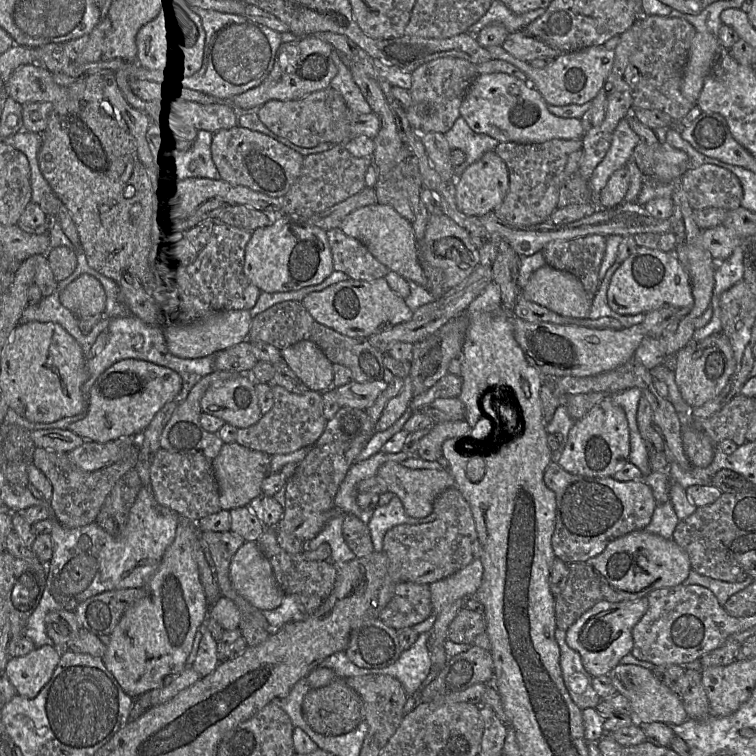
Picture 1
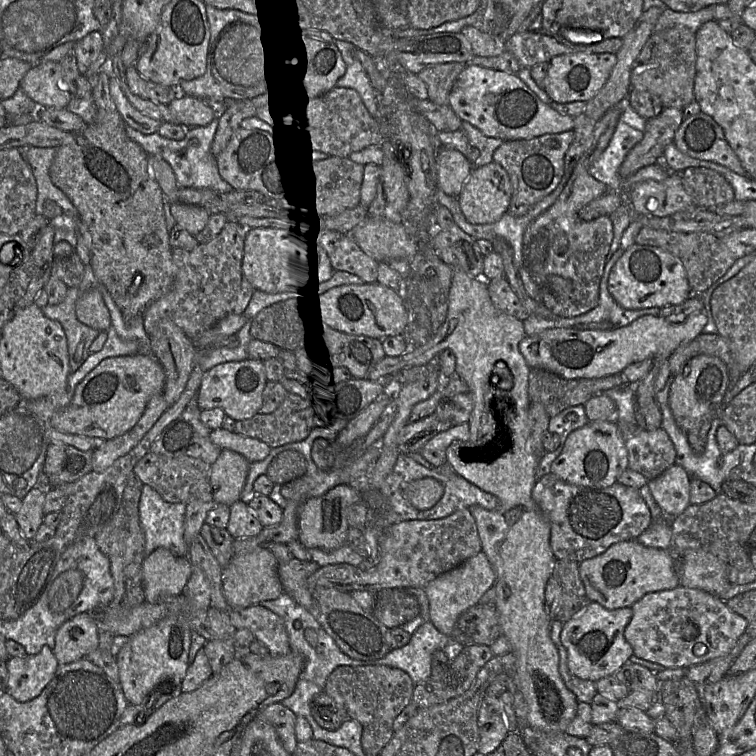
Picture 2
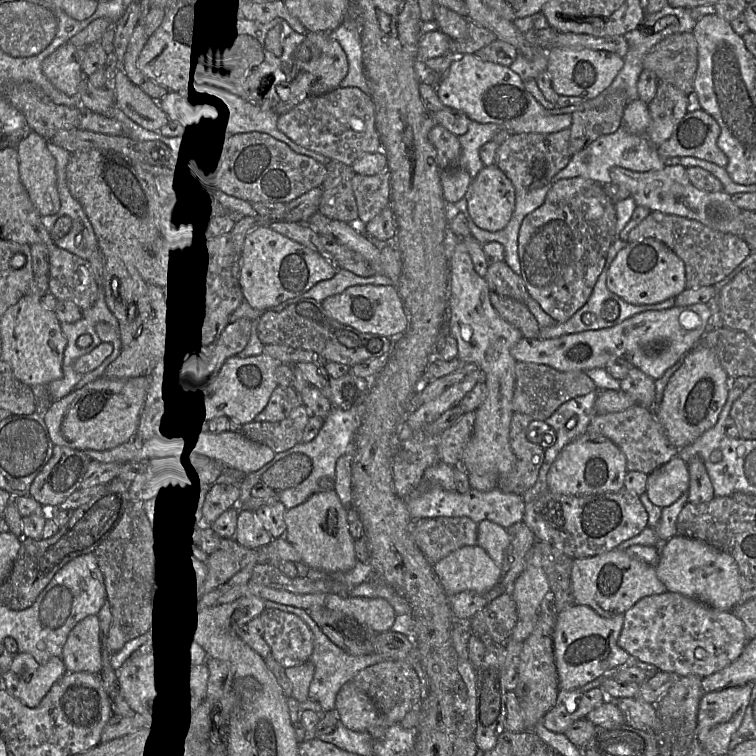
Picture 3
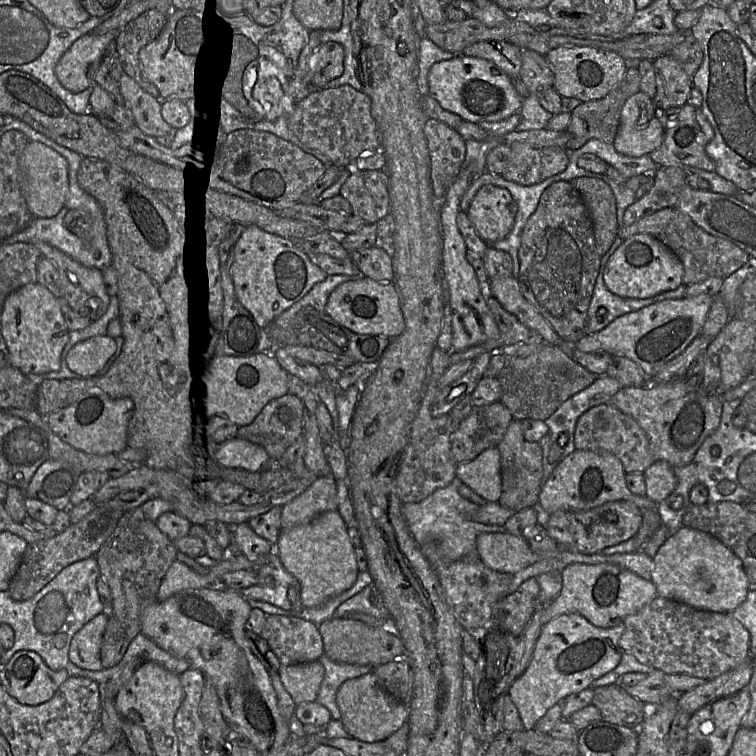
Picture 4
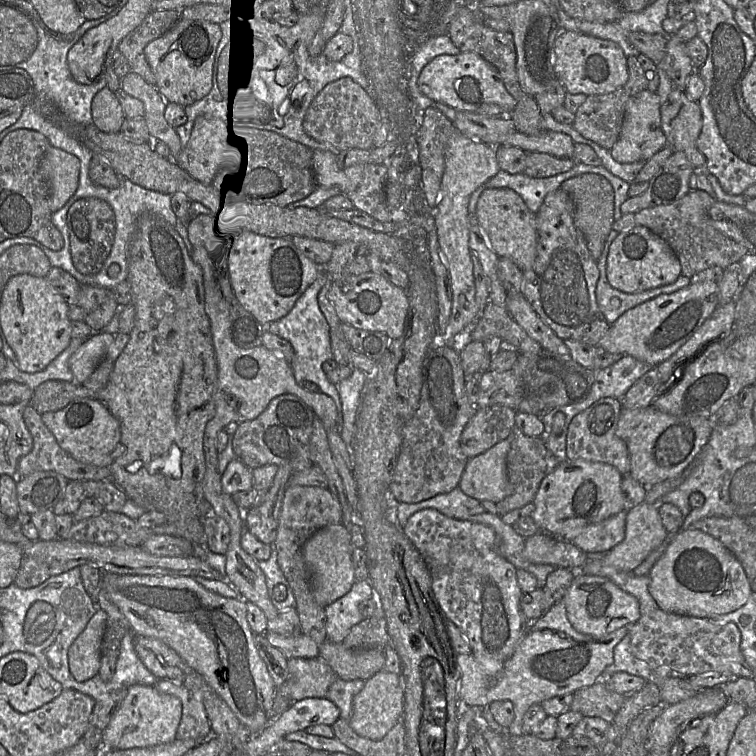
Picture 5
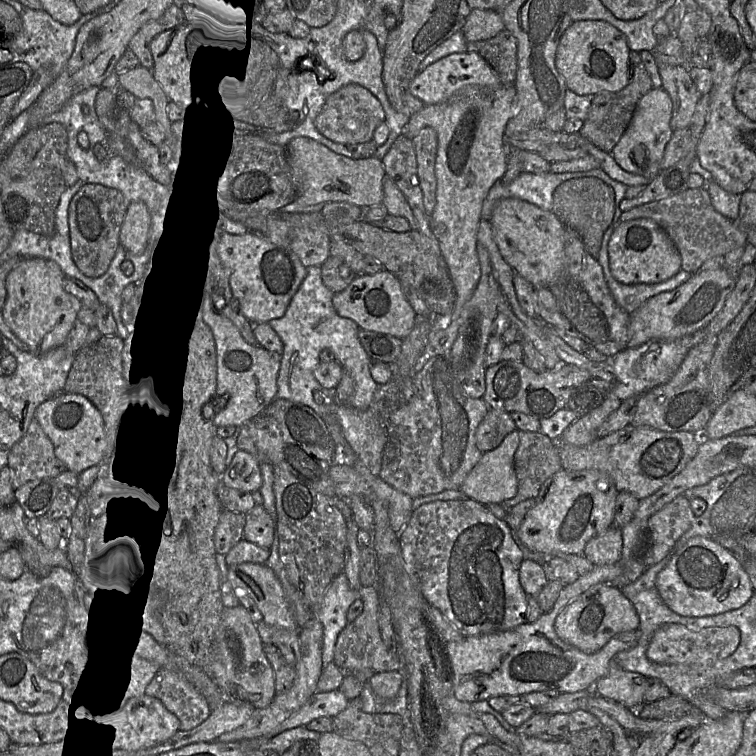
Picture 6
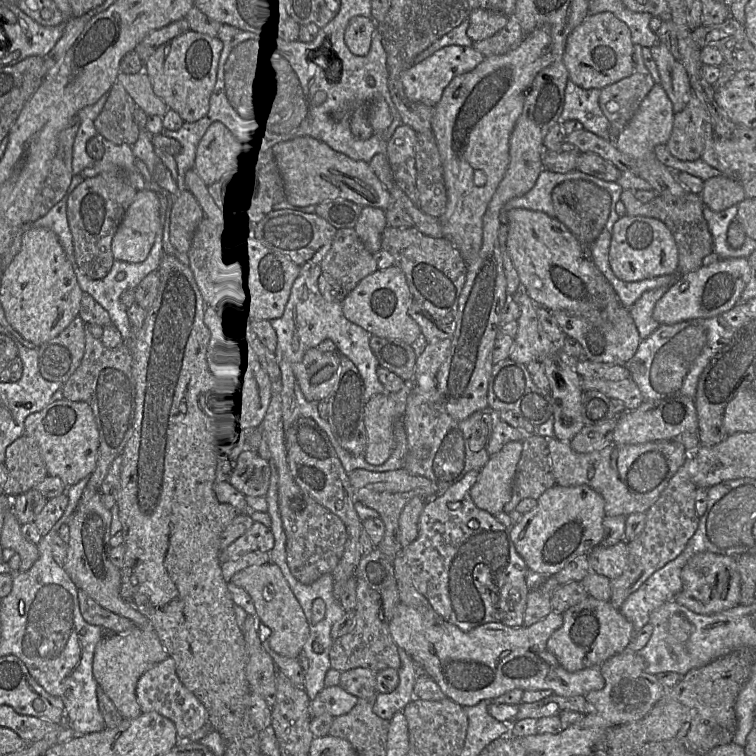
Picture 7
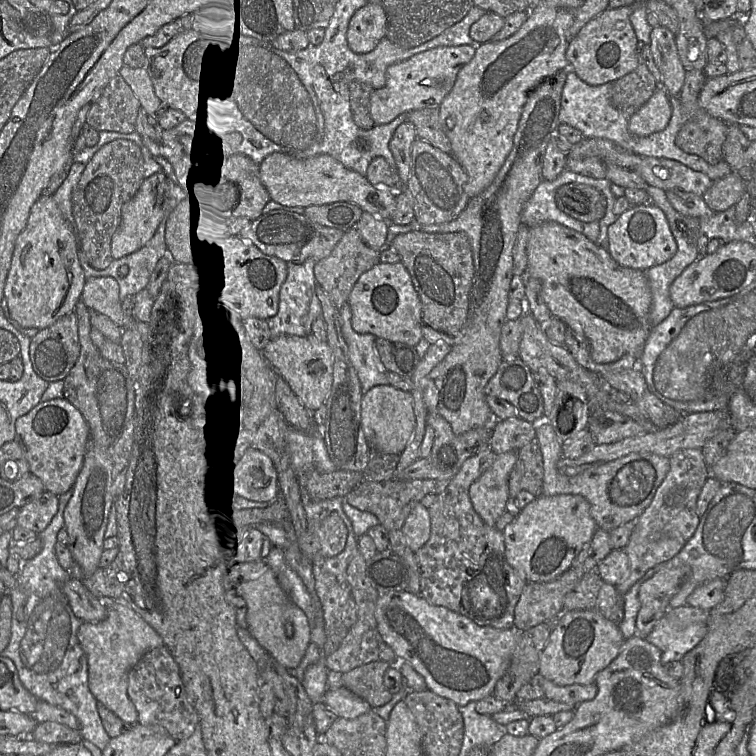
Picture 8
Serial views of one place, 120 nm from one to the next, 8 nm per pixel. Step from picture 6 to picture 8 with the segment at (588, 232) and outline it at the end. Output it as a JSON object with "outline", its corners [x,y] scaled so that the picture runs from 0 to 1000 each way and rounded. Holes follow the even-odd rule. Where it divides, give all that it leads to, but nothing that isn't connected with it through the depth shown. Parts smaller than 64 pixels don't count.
{"outline":[[[751,242],[741,246],[734,266],[745,282],[771,295],[792,292],[802,280],[800,261],[775,243]]]}

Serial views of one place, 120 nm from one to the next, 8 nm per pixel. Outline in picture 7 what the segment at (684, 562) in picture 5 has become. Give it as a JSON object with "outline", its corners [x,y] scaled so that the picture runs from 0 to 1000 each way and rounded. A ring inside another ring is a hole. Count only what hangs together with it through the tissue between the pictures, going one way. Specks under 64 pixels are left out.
{"outline":[[[926,730],[918,734],[905,749],[902,780],[893,795],[923,812],[943,812],[979,800],[980,763],[972,737]]]}

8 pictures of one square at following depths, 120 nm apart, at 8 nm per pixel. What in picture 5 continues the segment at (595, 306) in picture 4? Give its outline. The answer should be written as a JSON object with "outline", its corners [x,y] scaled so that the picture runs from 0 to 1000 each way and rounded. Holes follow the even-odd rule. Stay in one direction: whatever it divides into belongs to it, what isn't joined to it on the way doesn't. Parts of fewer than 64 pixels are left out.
{"outline":[[[808,303],[803,312],[794,341],[788,345],[794,365],[788,378],[788,397],[794,411],[806,429],[811,429],[825,413],[840,405],[866,394],[874,389],[886,389],[897,385],[914,374],[914,369],[899,364],[896,370],[888,376],[872,378],[868,381],[840,386],[827,388],[811,381],[802,366],[803,337],[807,323],[819,310]]]}

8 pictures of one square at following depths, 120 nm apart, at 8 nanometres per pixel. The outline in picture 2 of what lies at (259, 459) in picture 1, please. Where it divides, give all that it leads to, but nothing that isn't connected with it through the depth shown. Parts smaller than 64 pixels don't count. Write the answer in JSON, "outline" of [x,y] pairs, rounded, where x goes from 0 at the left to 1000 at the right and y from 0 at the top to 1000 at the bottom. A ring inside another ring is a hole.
{"outline":[[[295,595],[279,615],[279,646],[286,667],[306,669],[317,663],[331,612],[316,599]]]}

